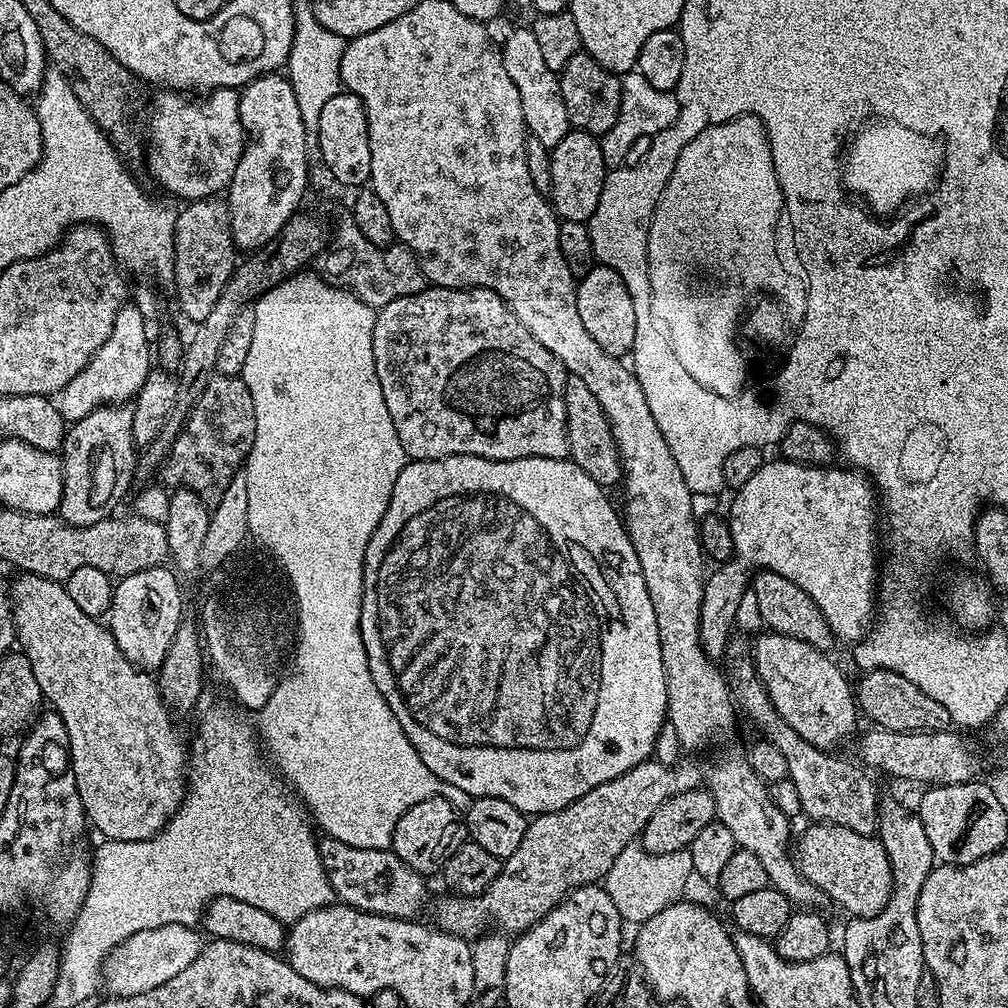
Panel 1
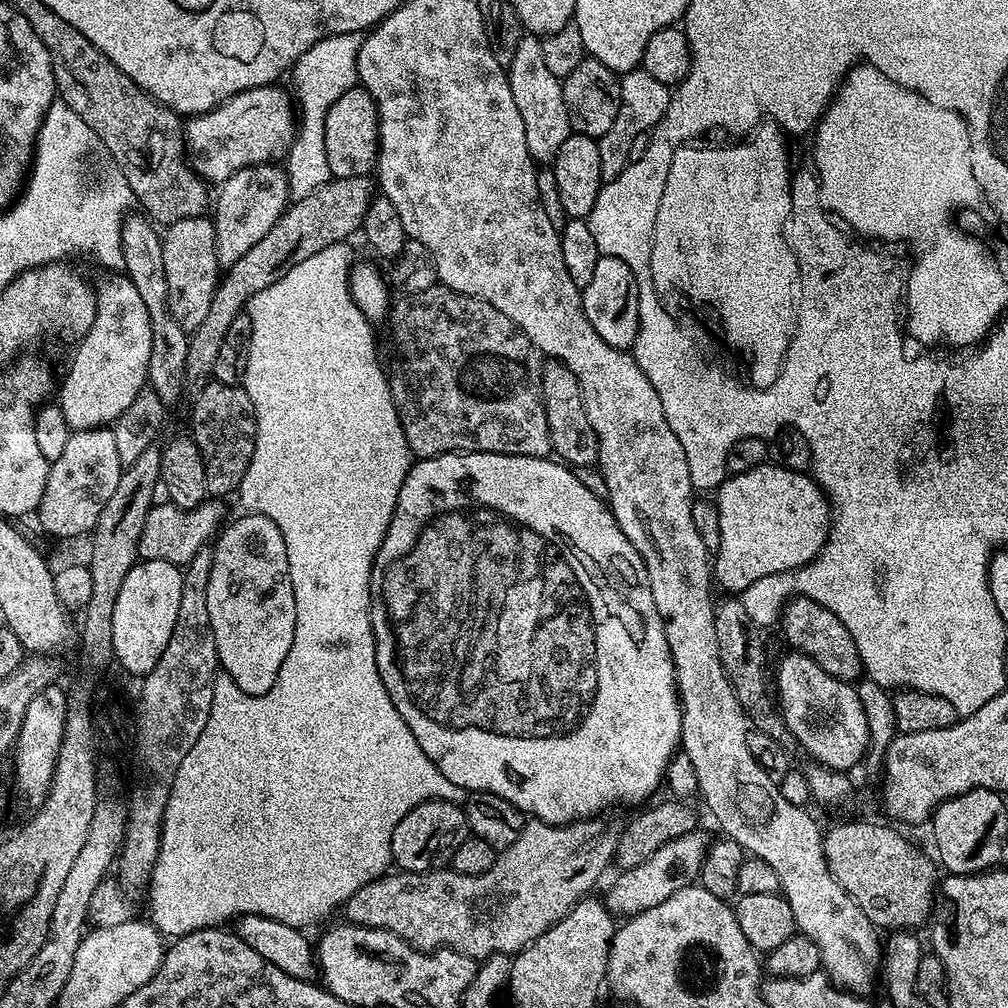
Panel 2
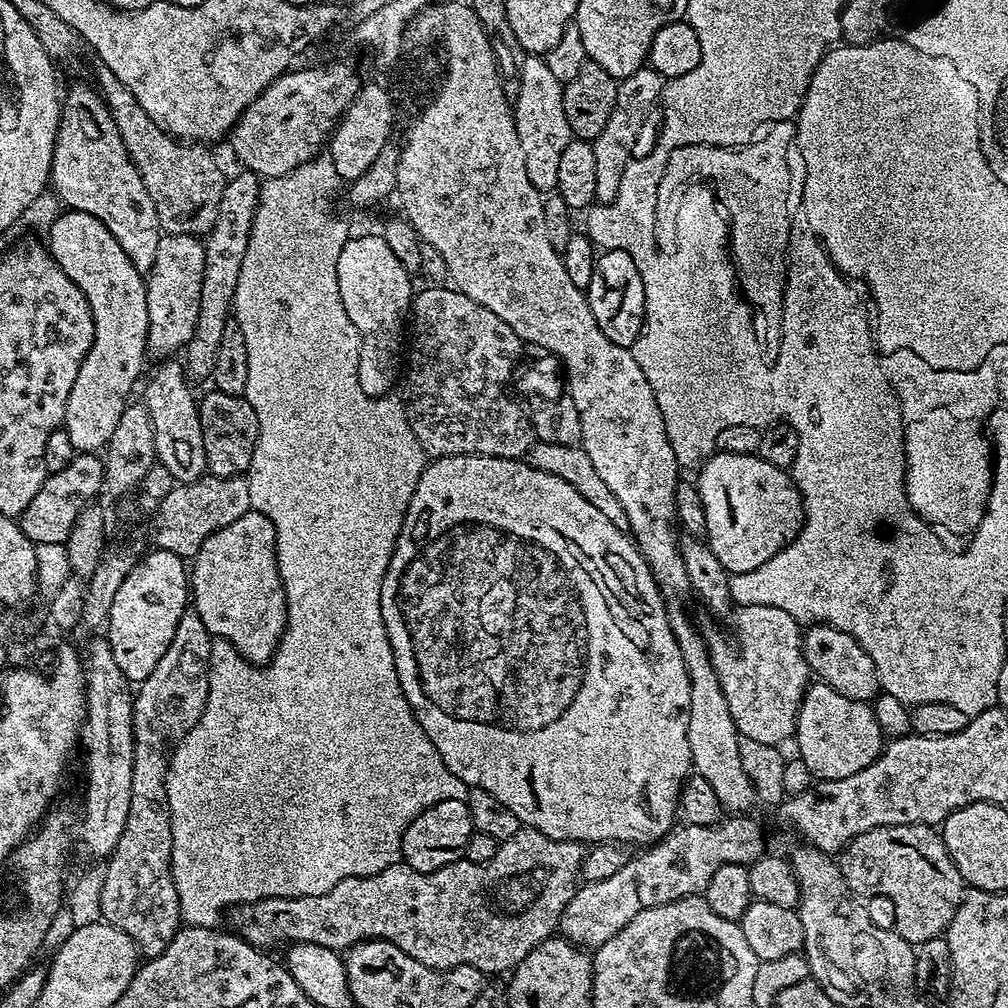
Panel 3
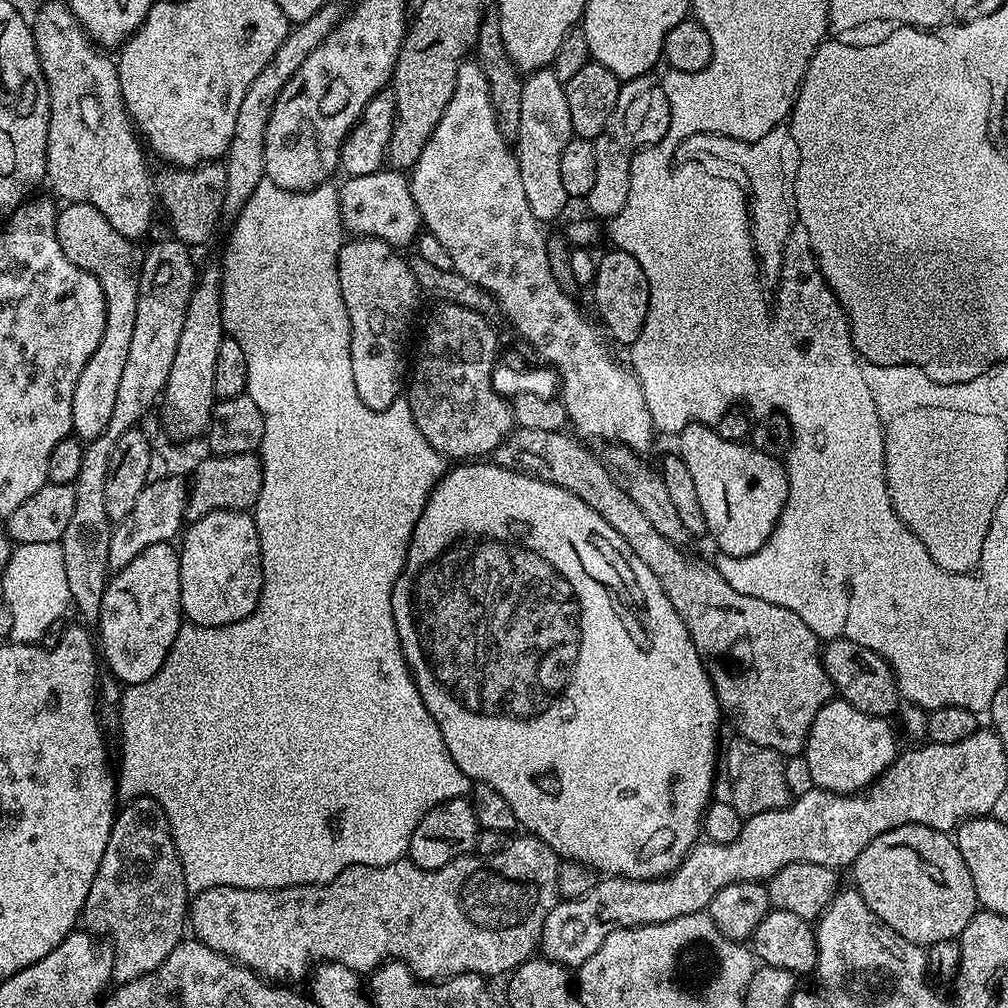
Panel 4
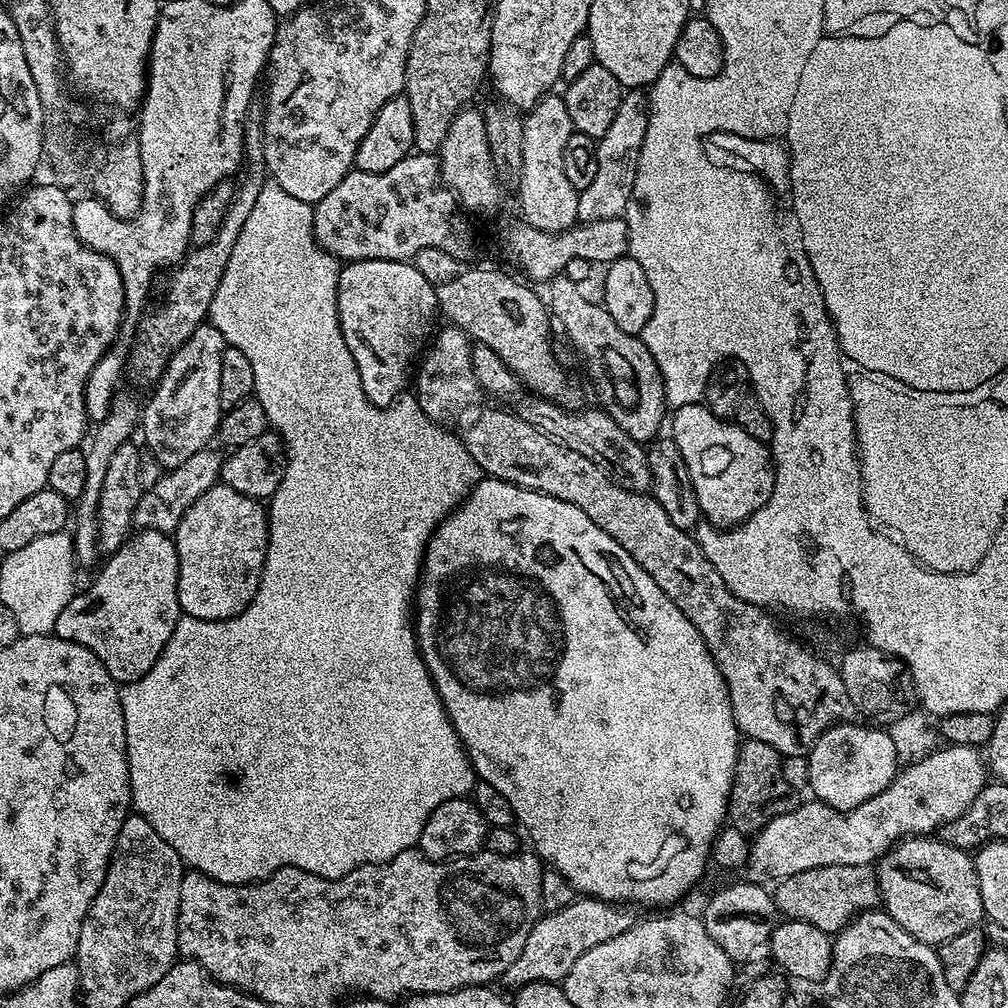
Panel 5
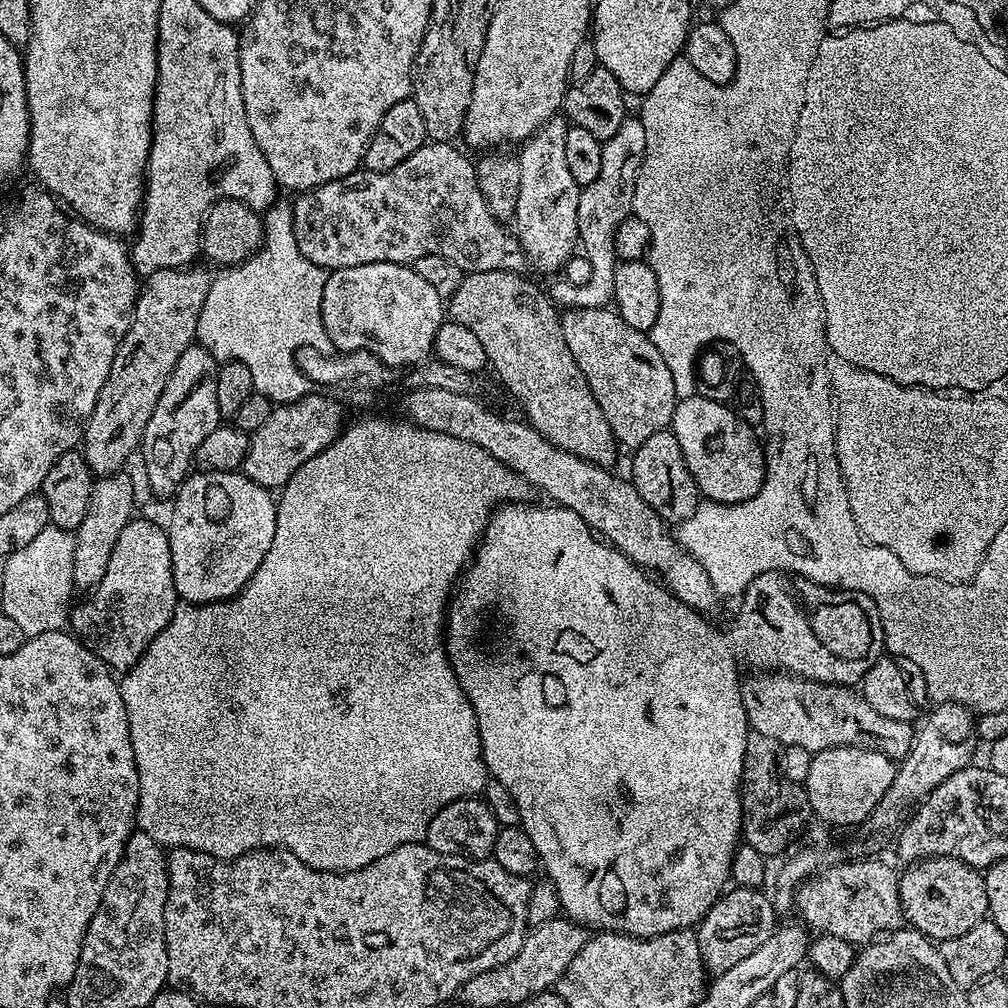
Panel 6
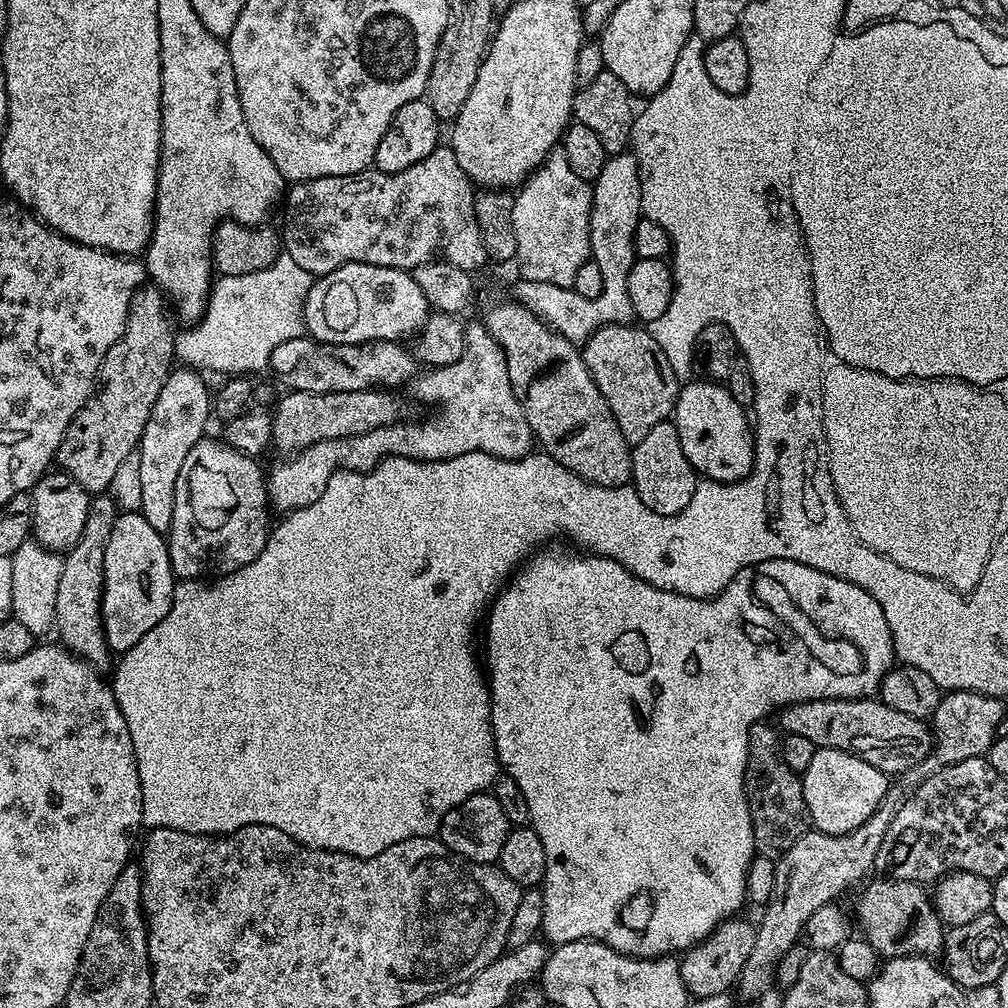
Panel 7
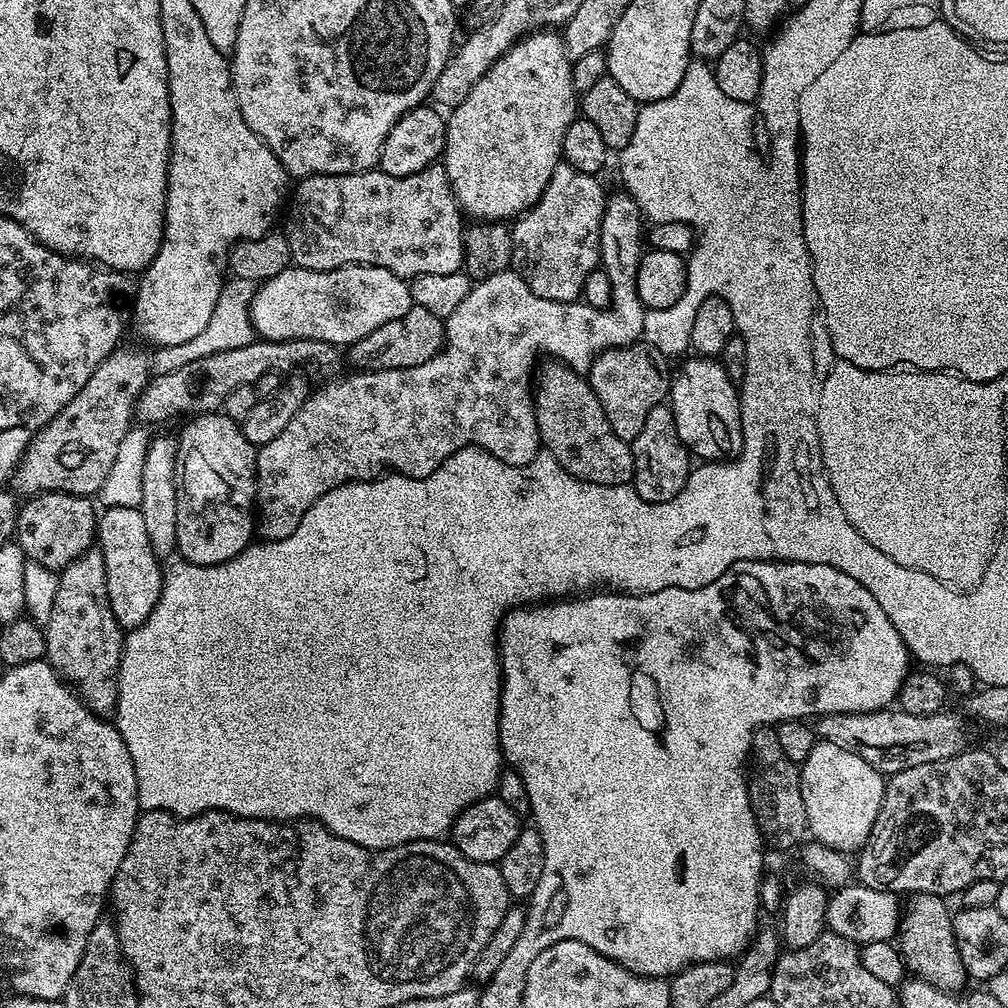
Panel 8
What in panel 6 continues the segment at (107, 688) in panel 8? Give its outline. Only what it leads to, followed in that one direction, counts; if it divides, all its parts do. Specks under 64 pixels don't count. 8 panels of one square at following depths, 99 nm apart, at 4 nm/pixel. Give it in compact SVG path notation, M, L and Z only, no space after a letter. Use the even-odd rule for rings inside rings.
M124 471L111 472L109 476L93 479L90 490L90 506L86 506L86 518L74 529L73 542L73 582L77 589L91 590L98 582L102 582L102 574L106 574L106 566L110 566L110 554L114 554L114 542L118 542L118 534L126 530L126 526L134 519L138 506L134 502L134 486Z

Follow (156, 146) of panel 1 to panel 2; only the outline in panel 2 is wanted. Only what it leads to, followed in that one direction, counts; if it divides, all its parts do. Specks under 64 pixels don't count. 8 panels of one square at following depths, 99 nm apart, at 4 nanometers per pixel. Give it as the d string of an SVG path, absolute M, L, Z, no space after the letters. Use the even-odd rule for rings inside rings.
M280 86L239 92L217 108L193 116L196 117L187 121L184 129L188 163L216 186L243 168L279 161L279 156L281 159L292 145L298 127L293 97L289 93L287 96Z

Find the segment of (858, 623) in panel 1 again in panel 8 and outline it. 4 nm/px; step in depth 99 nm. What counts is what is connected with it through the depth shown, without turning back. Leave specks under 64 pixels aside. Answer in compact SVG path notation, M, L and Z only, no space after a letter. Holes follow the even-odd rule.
M691 358L671 377L670 407L678 438L693 457L704 462L735 460L744 445L737 381L726 374L716 358Z

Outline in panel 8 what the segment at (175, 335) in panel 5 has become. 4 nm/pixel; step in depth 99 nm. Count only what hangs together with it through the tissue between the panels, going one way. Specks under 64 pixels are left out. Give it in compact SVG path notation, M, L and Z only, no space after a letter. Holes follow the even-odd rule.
M118 346L90 374L90 382L28 444L24 457L12 473L10 488L21 497L39 492L69 492L75 496L95 497L122 438L134 424L134 402L150 379L148 356L140 348ZM21 492L21 493L20 493Z

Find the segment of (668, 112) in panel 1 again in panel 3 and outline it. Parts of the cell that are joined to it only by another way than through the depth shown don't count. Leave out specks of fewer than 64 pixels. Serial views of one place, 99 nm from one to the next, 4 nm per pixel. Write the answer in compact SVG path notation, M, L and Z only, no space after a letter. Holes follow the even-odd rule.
M651 66L640 68L634 74L630 74L625 80L619 81L618 98L614 102L614 114L603 128L602 134L598 134L596 140L591 141L594 150L594 190L596 191L596 204L612 204L614 198L618 198L618 182L622 182L622 170L626 170L629 160L633 159L637 151L636 139L640 136L640 130L644 121L652 112L652 107L657 107L661 99L666 81Z

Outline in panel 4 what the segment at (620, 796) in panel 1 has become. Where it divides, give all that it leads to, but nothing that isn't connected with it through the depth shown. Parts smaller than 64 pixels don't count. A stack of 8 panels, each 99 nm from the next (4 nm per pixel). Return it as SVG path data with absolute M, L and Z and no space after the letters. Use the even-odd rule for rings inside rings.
M520 834L515 837L502 851L493 856L478 856L469 854L459 856L454 862L446 866L434 869L433 872L425 868L419 868L411 860L395 860L381 868L374 866L350 866L342 874L338 874L329 884L295 884L289 888L231 888L230 886L218 886L210 890L202 890L195 893L190 900L190 932L195 939L202 941L210 950L218 950L224 955L235 960L244 968L249 968L257 976L277 985L296 986L300 979L307 977L321 962L344 964L350 970L361 974L371 974L381 964L390 960L399 960L407 964L408 968L421 980L439 982L447 980L449 976L473 972L485 978L493 978L499 972L511 973L521 967L524 961L529 959L537 951L542 934L542 926L554 910L554 906L560 900L558 890L558 870L561 859L556 855L546 842L542 842L537 836L531 834Z

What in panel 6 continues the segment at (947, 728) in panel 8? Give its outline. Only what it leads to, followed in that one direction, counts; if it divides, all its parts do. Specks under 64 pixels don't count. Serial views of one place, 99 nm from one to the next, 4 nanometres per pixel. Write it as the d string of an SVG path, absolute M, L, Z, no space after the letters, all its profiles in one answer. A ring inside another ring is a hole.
M760 670L748 675L743 677L740 685L740 697L746 710L749 729L758 734L766 734L766 738L774 738L781 746L806 746L806 750L813 754L827 748L869 748L886 754L894 762L903 760L912 749L913 725L906 720L895 720L886 718L886 714L878 714L878 710L874 710L870 702L866 702L863 695L851 687L803 680L800 676L779 670Z

